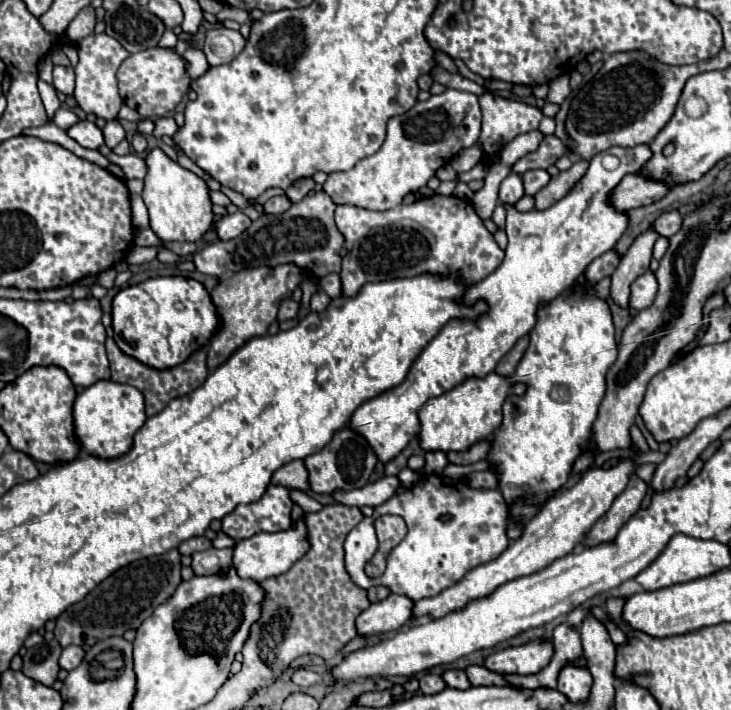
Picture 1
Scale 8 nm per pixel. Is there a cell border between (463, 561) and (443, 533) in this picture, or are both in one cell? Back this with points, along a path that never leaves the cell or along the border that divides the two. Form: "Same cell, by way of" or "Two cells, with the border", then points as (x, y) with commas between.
Same cell, by way of (452, 548)

